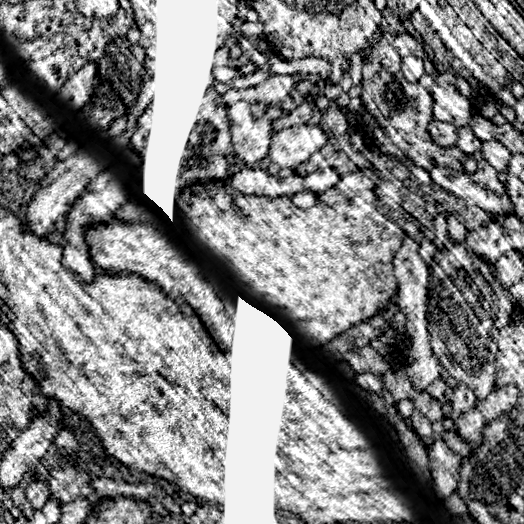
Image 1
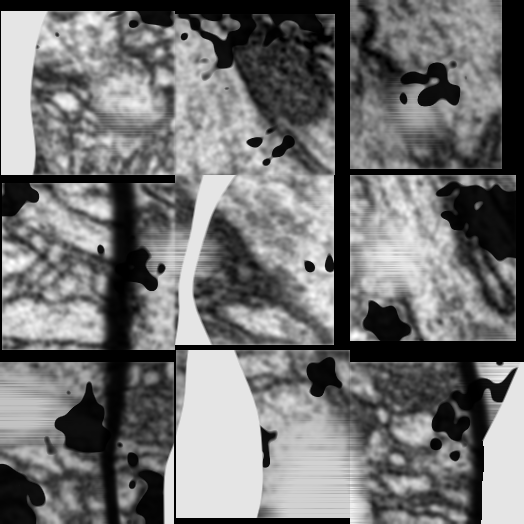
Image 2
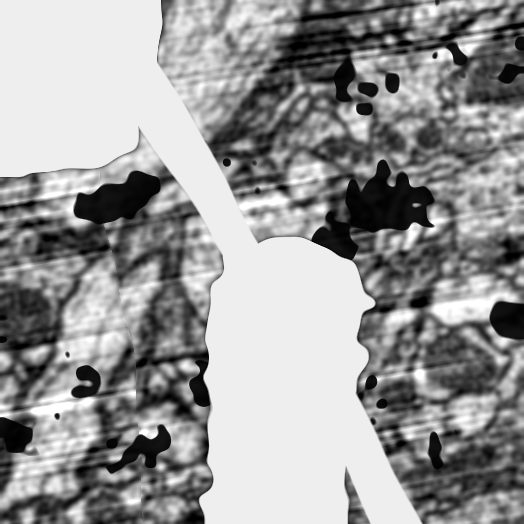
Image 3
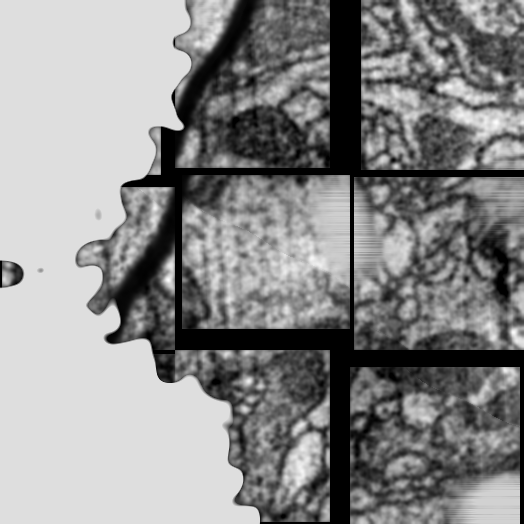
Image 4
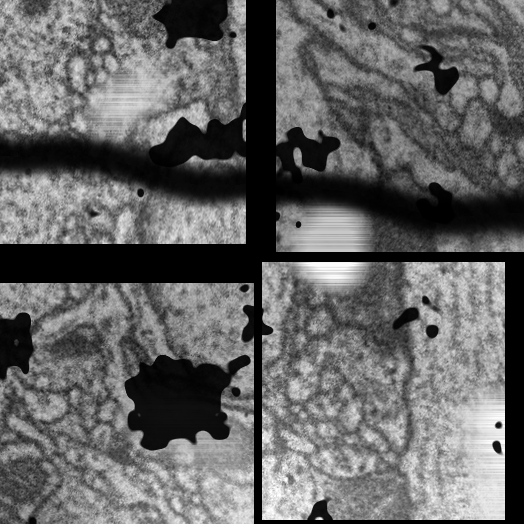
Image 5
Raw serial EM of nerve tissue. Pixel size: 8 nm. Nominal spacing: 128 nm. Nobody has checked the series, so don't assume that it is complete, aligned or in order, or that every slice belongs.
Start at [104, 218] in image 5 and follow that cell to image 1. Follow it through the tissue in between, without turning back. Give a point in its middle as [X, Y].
[302, 114]

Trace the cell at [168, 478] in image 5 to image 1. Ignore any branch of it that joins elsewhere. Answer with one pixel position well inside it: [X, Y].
[497, 154]

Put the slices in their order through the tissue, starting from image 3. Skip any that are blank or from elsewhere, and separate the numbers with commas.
3, 2, 4, 1, 5

